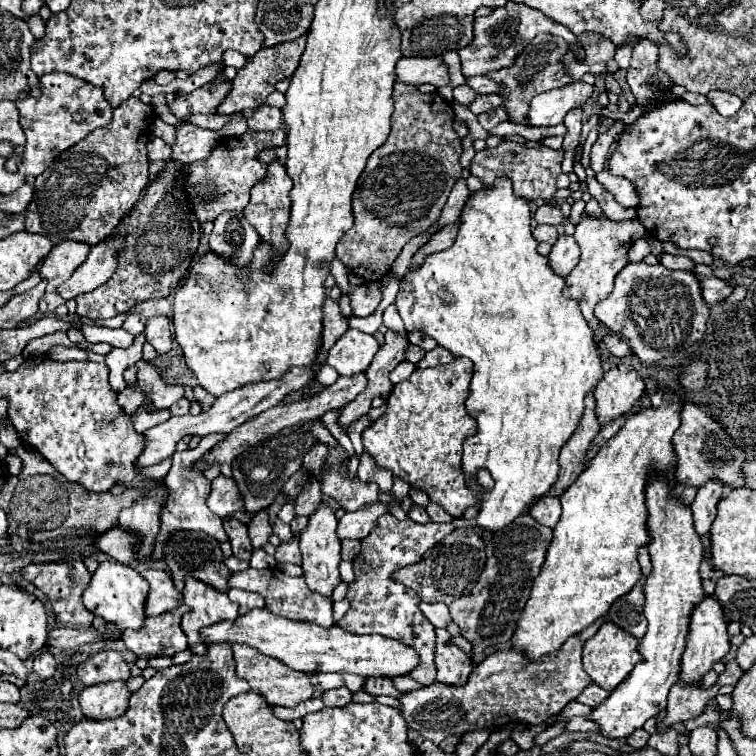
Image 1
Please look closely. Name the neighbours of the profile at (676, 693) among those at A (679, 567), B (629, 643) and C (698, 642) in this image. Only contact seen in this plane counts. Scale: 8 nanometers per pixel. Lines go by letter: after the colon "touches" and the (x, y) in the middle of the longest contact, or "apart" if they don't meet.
A: touches (668, 694)
B: apart
C: touches (687, 684)

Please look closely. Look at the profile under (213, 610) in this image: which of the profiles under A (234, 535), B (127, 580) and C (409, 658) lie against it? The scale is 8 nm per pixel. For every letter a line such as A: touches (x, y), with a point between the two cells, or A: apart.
A: apart
B: apart
C: touches (213, 624)

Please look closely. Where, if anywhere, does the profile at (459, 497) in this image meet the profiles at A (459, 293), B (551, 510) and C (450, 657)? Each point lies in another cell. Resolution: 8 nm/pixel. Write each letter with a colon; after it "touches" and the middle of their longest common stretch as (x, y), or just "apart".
A: touches (472, 434)
B: apart
C: apart

